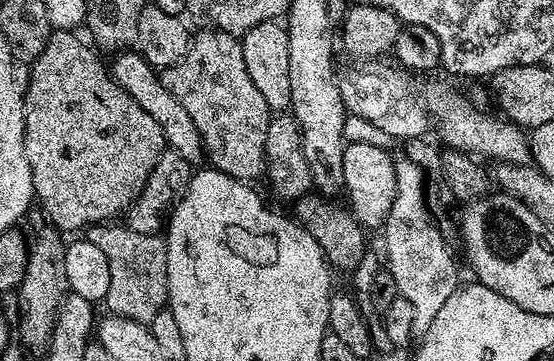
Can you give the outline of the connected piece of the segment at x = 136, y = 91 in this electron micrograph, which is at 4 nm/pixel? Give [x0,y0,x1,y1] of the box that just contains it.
[110,51,205,163]

